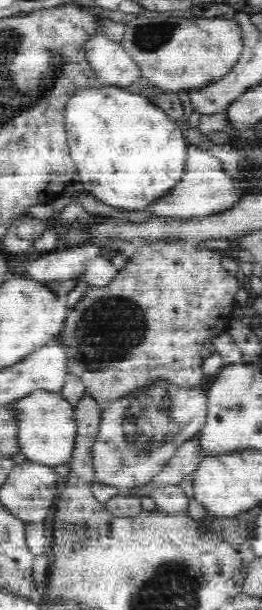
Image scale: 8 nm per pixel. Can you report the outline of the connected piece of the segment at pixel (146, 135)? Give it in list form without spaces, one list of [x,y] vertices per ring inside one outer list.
[[[110,85],[75,93],[66,117],[70,155],[76,166],[75,177],[103,204],[127,212],[148,211],[170,197],[184,182],[190,157],[190,146],[185,134],[164,110],[139,94],[131,94],[121,87]]]

